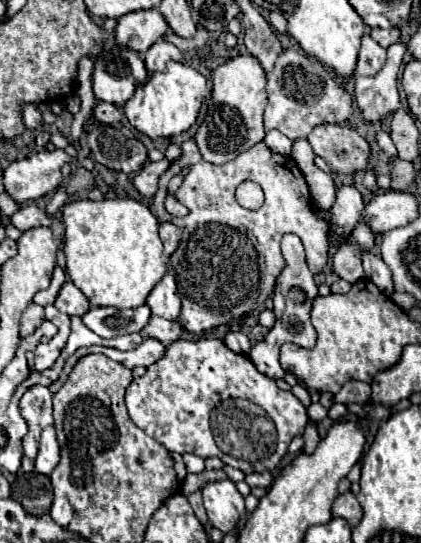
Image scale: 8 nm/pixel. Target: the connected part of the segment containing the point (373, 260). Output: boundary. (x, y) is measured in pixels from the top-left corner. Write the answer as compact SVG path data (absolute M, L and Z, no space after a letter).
M366 252L364 258L362 258L362 264L364 264L364 270L366 270L366 276L368 280L372 280L384 294L392 294L394 292L394 282L392 282L392 274L390 274L390 268L384 264L384 260L372 252Z

